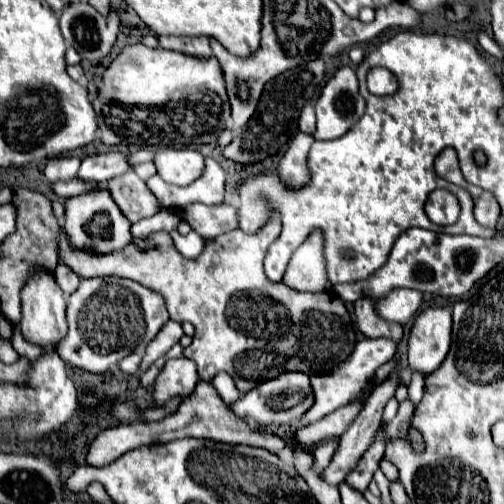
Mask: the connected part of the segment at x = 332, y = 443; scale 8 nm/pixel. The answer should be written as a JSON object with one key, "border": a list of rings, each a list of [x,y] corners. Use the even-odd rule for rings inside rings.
{"border":[[[329,439],[329,441],[321,441],[321,443],[313,449],[315,465],[317,465],[319,471],[323,471],[325,465],[329,465],[329,461],[333,459],[333,453],[337,451],[337,445],[339,445],[339,439]]]}

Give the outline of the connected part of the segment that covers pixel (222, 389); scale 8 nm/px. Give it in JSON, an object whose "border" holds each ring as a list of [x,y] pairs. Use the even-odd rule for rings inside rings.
{"border":[[[219,373],[215,379],[213,379],[213,387],[217,389],[217,393],[221,395],[221,399],[231,405],[233,401],[237,401],[241,397],[241,393],[237,391],[233,379],[227,375],[227,373]]]}

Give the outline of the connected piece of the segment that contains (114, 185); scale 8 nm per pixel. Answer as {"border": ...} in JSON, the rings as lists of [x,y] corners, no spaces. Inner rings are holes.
{"border":[[[135,171],[111,179],[107,183],[107,189],[111,191],[119,209],[131,223],[155,215],[155,195],[149,189],[143,191],[145,185],[135,175]]]}

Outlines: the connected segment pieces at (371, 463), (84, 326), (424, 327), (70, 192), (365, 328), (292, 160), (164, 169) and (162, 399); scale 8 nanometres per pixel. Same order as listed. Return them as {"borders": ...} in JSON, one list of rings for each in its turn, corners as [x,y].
{"borders":[[[[379,427],[373,445],[369,447],[369,451],[363,455],[363,459],[359,461],[359,465],[347,475],[347,483],[349,487],[357,489],[359,493],[365,493],[365,489],[369,487],[373,473],[379,469],[379,463],[383,459],[383,451],[385,451],[385,427]]],[[[121,277],[81,279],[77,291],[67,299],[67,335],[57,341],[59,357],[77,369],[89,373],[107,373],[139,345],[145,347],[169,321],[163,297],[151,289]]],[[[431,307],[423,311],[409,333],[409,367],[423,377],[441,367],[447,351],[451,347],[451,309],[447,307]]],[[[75,179],[75,181],[67,181],[67,183],[51,183],[51,189],[55,191],[55,195],[57,197],[73,197],[73,195],[77,195],[77,193],[83,193],[83,191],[89,191],[89,189],[95,189],[95,187],[99,187],[99,183],[81,183],[79,185],[79,181]]],[[[359,299],[355,303],[355,325],[369,339],[387,337],[387,339],[393,339],[395,343],[399,343],[403,337],[403,327],[379,319],[373,309],[373,303],[367,299]]],[[[297,133],[295,139],[291,141],[287,153],[283,155],[283,159],[279,163],[279,177],[287,189],[301,189],[301,187],[309,185],[311,173],[307,167],[307,153],[309,153],[311,143],[313,143],[311,135]]],[[[187,148],[158,149],[153,163],[155,163],[155,169],[161,175],[161,179],[171,185],[177,185],[177,187],[185,187],[185,185],[193,183],[203,173],[203,167],[205,167],[203,155]]],[[[185,357],[169,359],[155,379],[153,405],[163,407],[171,397],[181,397],[181,399],[189,397],[197,381],[199,381],[199,375],[193,361]]]]}

